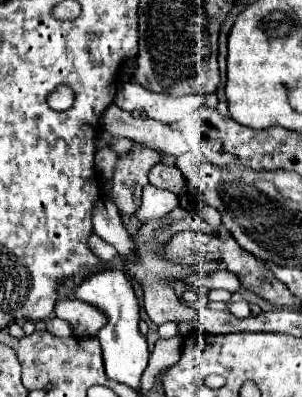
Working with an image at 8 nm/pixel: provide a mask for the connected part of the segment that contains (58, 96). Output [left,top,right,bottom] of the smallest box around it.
[47,85,73,111]

